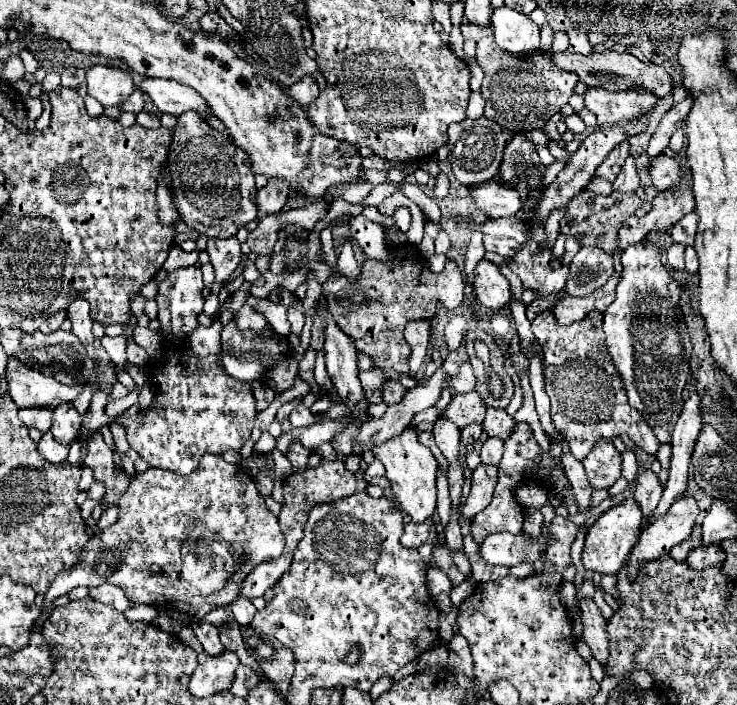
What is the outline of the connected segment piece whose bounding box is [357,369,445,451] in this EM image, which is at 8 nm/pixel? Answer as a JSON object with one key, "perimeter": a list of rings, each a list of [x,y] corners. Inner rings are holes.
{"perimeter":[[[439,369],[433,377],[427,379],[427,383],[409,389],[397,405],[387,407],[387,413],[381,419],[365,421],[361,425],[361,433],[357,435],[357,445],[363,451],[371,451],[373,445],[383,445],[389,437],[397,437],[397,433],[409,427],[411,419],[419,411],[435,405],[443,389],[443,381],[445,381],[445,371]]]}

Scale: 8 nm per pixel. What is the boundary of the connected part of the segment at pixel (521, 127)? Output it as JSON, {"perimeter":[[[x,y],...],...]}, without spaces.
{"perimeter":[[[461,24],[464,39],[477,41],[477,63],[481,65],[485,79],[481,87],[481,95],[485,99],[485,117],[497,121],[503,129],[511,133],[543,129],[543,125],[569,101],[573,95],[573,87],[577,83],[577,75],[557,69],[549,55],[543,51],[513,57],[513,53],[505,53],[495,45],[493,31],[489,27],[477,24]]]}

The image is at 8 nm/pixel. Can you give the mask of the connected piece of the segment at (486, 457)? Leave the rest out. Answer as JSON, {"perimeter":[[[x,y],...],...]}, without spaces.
{"perimeter":[[[491,437],[491,439],[487,439],[487,443],[481,449],[481,463],[499,465],[501,455],[503,455],[503,441]]]}

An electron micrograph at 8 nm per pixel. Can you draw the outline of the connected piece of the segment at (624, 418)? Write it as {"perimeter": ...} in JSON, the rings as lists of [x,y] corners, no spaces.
{"perimeter":[[[545,311],[545,313],[535,317],[531,329],[533,329],[535,339],[543,347],[543,361],[545,361],[545,371],[543,373],[545,373],[545,387],[547,387],[545,391],[551,399],[551,421],[553,421],[555,429],[565,437],[565,441],[569,445],[569,451],[579,461],[583,461],[583,457],[589,453],[589,449],[599,439],[613,439],[613,437],[621,437],[621,435],[629,435],[631,441],[637,447],[641,447],[645,453],[657,455],[659,441],[657,441],[653,429],[641,417],[641,413],[637,413],[637,409],[633,409],[627,403],[621,377],[617,375],[613,359],[609,357],[609,353],[605,349],[605,333],[603,333],[601,323],[603,323],[603,315],[597,313],[597,311],[589,313],[583,321],[571,323],[567,327],[561,327],[555,321],[551,311]]]}

